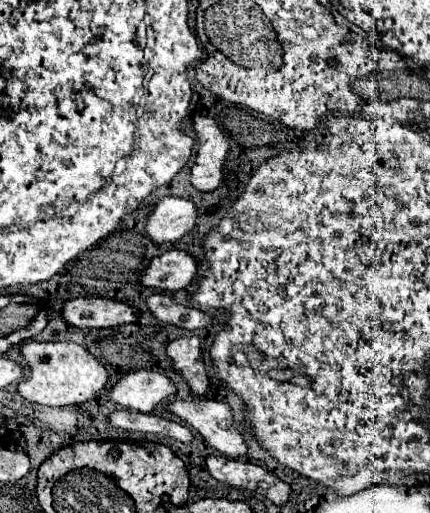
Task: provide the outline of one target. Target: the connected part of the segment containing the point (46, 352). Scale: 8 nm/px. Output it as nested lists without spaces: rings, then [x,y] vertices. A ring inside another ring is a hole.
[[[27,342],[21,346],[21,354],[25,356],[31,374],[17,386],[17,390],[29,402],[45,406],[83,404],[99,396],[109,382],[107,368],[89,350],[75,342]]]

